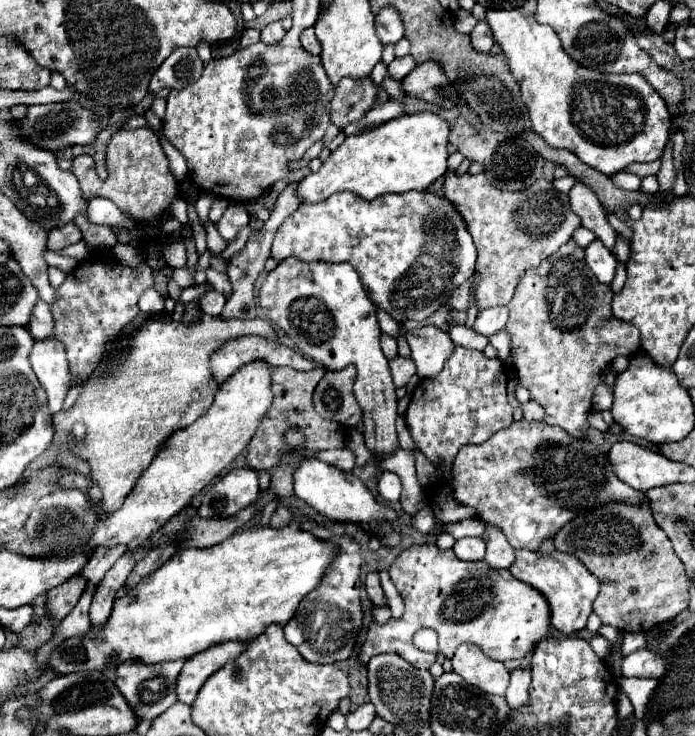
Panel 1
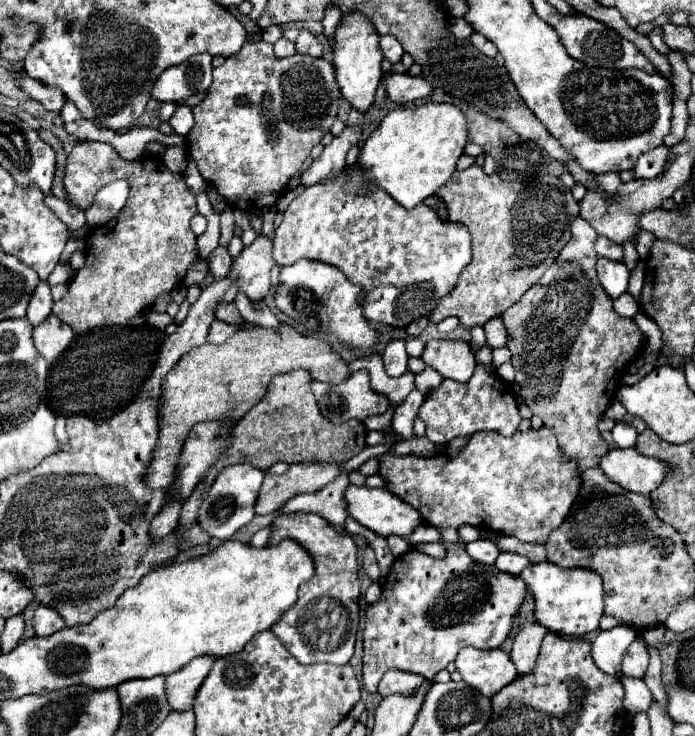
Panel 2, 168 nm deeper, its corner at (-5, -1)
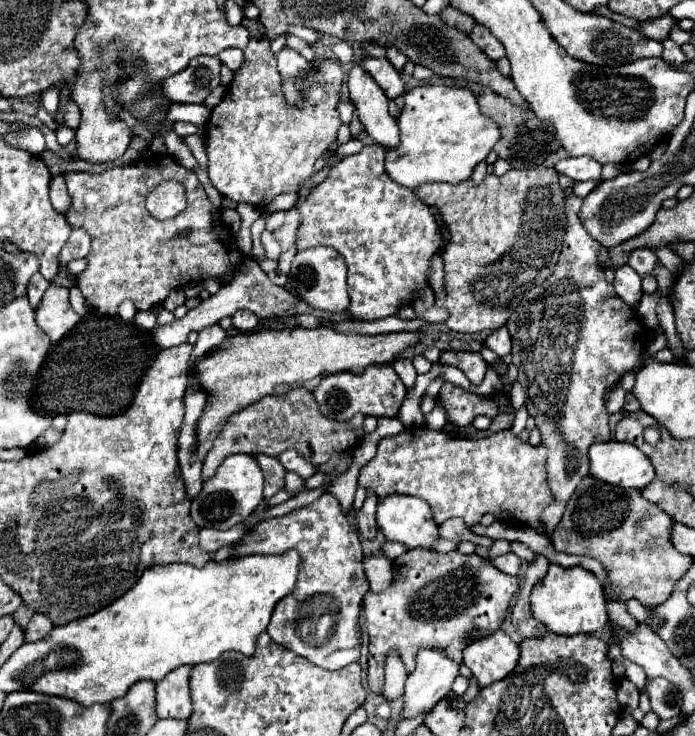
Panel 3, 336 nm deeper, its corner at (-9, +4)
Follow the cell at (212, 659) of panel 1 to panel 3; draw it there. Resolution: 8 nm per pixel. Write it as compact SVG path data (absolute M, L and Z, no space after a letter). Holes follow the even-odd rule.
M184 665L182 669L174 669L174 673L166 675L156 683L156 713L160 719L188 719L192 713L190 699L190 673L192 665Z

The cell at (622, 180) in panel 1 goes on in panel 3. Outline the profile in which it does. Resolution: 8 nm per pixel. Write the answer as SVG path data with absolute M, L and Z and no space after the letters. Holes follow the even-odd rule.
M568 157L556 163L556 171L574 181L602 181L602 165L592 157Z

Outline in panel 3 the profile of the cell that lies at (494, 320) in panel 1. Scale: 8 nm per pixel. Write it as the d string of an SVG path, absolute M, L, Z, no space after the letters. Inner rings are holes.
M506 327L496 329L494 333L490 333L484 343L486 343L498 357L504 357L504 355L510 353L510 335L508 335L508 329L506 329Z

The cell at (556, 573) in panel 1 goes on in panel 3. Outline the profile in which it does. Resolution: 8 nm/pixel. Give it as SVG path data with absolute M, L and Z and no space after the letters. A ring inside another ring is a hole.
M550 565L546 577L534 587L532 593L532 615L542 621L552 633L558 635L578 635L602 631L608 623L606 599L602 591L602 581L588 569Z

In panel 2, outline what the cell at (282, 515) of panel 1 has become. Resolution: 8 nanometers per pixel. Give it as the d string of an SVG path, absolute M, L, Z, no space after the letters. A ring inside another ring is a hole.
M294 512L274 518L268 546L276 546L286 538L308 550L314 560L314 576L300 586L296 604L270 630L300 664L348 664L354 654L358 630L358 548L350 534L334 528L314 512Z

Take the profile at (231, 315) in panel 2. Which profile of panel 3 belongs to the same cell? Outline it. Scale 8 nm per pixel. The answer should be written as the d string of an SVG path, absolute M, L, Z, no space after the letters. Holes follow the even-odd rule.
M240 309L238 313L232 315L232 325L240 331L252 331L258 325L258 317L246 309Z

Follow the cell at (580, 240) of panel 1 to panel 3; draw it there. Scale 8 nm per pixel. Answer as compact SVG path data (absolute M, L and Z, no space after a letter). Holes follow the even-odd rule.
M634 249L634 253L628 253L628 265L640 275L644 275L644 273L654 273L658 259L650 249Z

